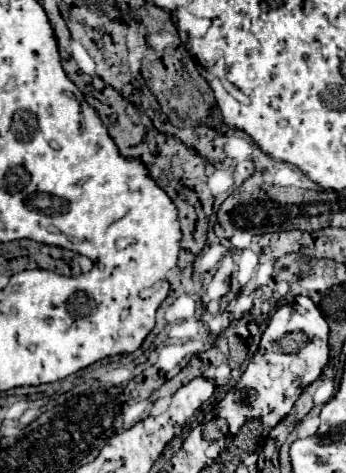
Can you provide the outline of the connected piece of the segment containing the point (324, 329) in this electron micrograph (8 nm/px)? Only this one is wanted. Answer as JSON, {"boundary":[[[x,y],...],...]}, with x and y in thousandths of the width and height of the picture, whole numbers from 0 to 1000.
{"boundary":[[[896,628],[861,632],[867,636],[821,645],[786,666],[717,780],[699,789],[682,818],[624,856],[624,877],[653,882],[665,915],[688,915],[717,886],[751,886],[757,920],[777,920],[838,873],[879,818],[913,805],[948,772],[954,691]]]}

